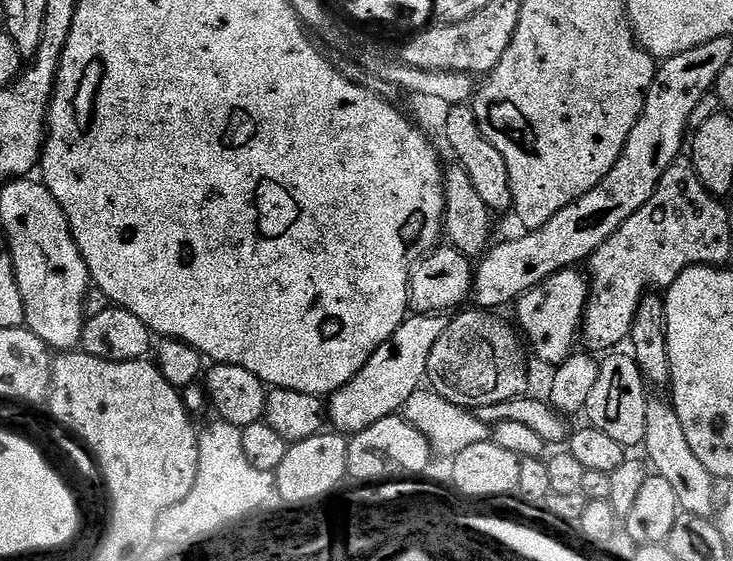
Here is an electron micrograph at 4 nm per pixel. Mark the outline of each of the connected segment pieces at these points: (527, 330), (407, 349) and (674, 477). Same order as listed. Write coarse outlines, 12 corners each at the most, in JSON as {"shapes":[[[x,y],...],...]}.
{"shapes":[[[564,268],[516,301],[533,357],[577,351],[590,281]],[[409,315],[326,400],[341,434],[421,391],[449,317]],[[649,399],[642,448],[687,515],[713,515],[717,485],[676,407]]]}

